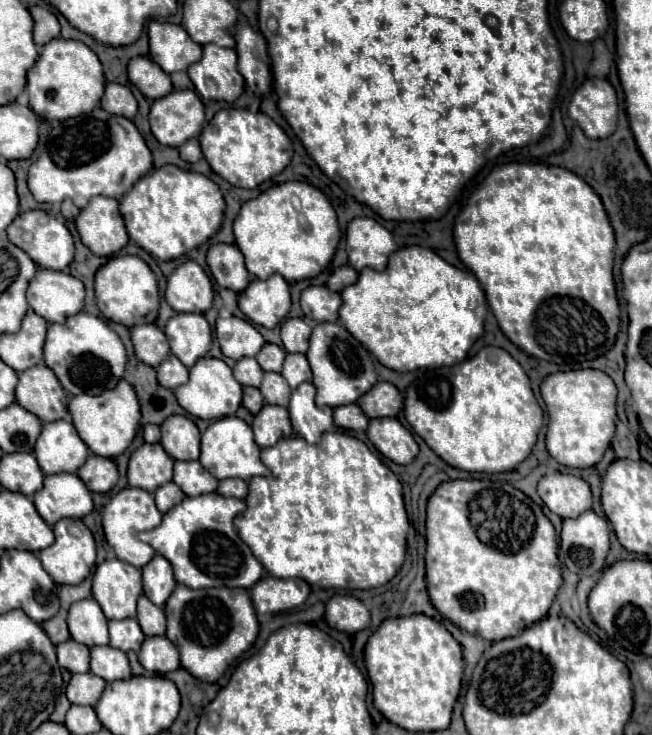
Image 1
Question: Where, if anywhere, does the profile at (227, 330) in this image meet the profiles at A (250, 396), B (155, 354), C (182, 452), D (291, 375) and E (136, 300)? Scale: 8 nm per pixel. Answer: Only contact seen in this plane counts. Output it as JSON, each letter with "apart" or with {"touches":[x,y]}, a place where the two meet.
{"A":"apart","B":"apart","C":"apart","D":"apart","E":"apart"}

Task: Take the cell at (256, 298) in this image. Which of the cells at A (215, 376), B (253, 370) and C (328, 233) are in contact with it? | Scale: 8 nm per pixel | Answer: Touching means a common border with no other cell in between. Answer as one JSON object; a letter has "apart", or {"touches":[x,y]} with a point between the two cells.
{"A":"apart","B":"apart","C":{"touches":[271,275]}}

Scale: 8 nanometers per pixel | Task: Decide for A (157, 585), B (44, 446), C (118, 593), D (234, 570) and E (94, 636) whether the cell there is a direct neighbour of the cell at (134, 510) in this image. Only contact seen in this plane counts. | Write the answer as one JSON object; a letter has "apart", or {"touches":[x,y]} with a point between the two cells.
{"A":{"touches":[149,561]},"B":"apart","C":{"touches":[126,562]},"D":{"touches":[148,530]},"E":"apart"}

